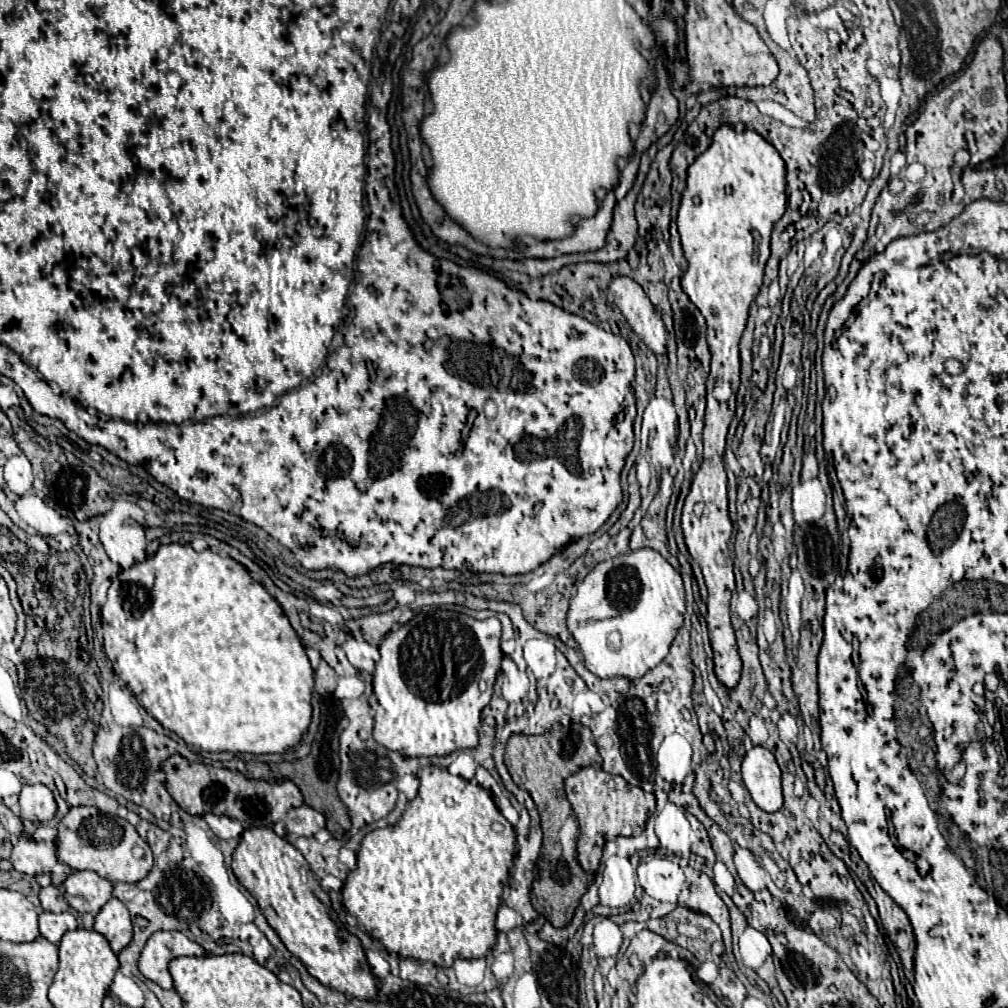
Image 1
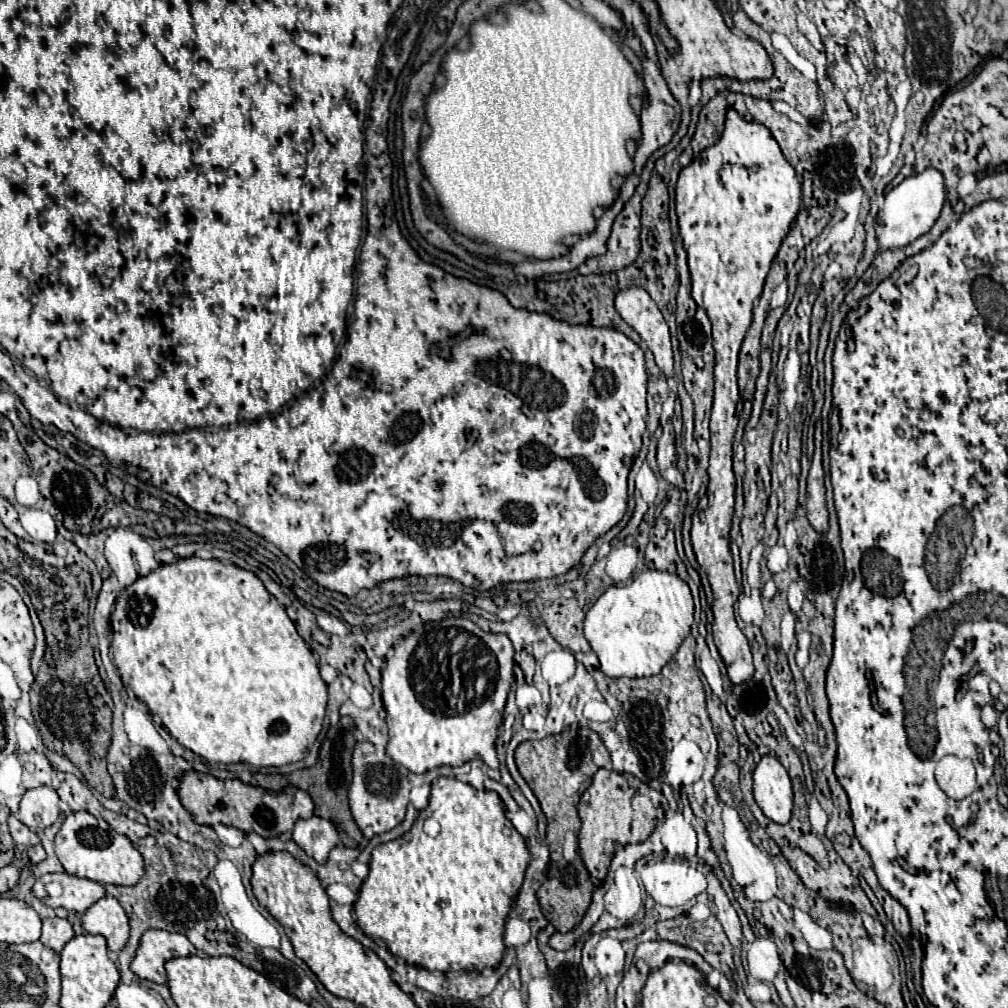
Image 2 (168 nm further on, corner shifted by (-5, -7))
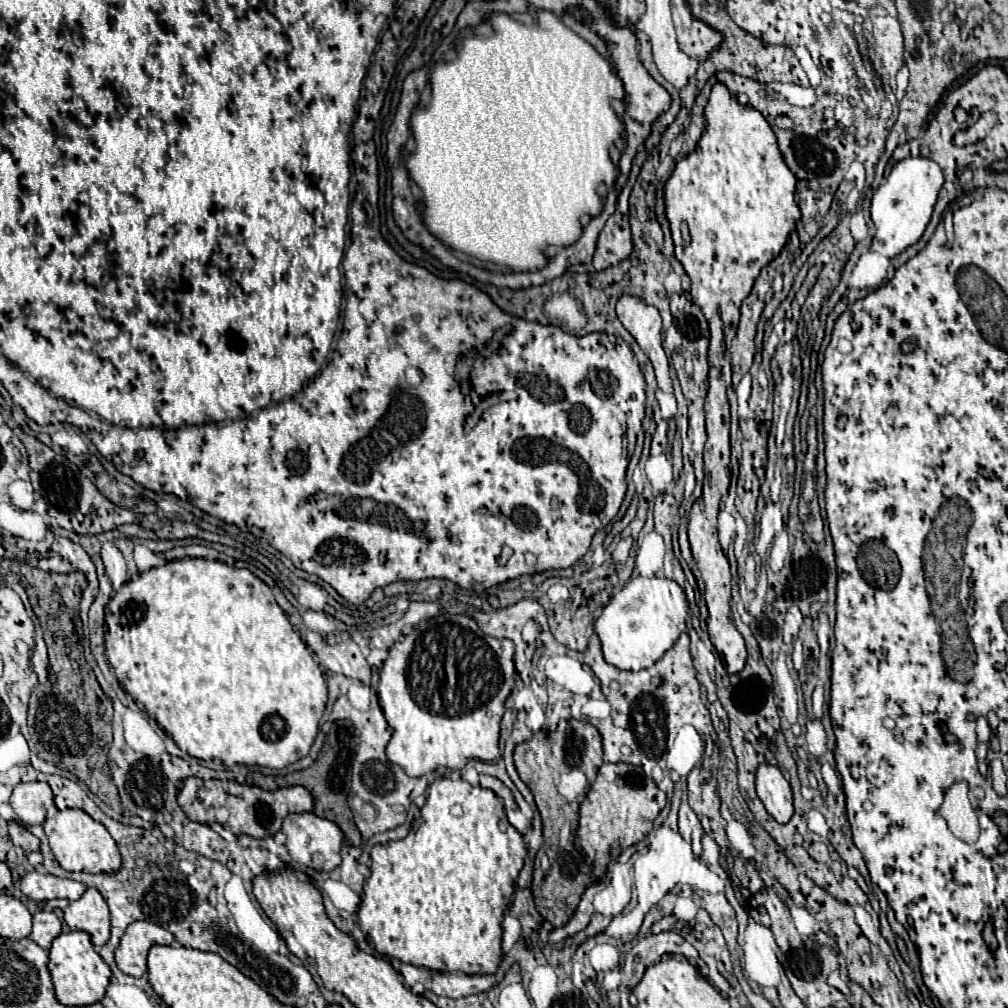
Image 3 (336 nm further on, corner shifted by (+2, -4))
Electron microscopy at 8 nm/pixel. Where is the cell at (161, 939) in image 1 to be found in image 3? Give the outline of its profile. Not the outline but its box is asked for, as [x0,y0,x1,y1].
[115,921,175,977]

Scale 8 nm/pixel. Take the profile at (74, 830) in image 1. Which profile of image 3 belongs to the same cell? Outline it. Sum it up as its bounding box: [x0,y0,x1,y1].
[45,809,121,873]

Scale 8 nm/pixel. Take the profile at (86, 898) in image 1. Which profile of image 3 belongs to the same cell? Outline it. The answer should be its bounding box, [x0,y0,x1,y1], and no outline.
[21,871,85,903]

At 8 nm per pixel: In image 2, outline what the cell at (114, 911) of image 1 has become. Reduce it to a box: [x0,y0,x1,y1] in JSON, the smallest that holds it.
[82,896,130,952]

